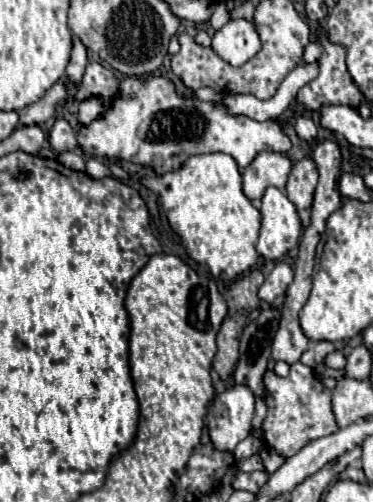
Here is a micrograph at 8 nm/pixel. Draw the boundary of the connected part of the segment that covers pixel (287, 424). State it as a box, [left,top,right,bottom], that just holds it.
[263,362,339,458]

